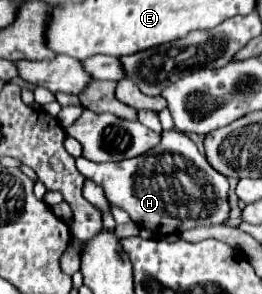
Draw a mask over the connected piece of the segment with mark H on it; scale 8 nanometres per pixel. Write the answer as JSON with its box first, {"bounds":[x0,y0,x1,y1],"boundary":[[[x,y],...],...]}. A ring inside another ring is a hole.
{"bounds":[76,131,230,237],"boundary":[[[164,131],[162,141],[144,155],[118,163],[94,163],[78,157],[76,167],[86,179],[104,187],[108,201],[124,209],[134,223],[162,237],[200,225],[220,225],[230,211],[226,177],[212,169],[194,141],[180,131]]]}

